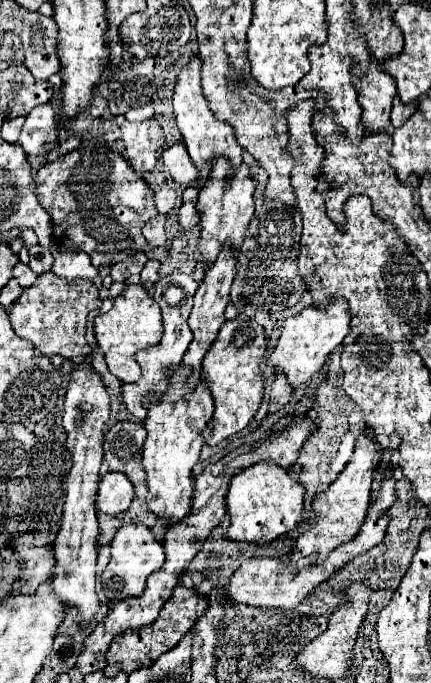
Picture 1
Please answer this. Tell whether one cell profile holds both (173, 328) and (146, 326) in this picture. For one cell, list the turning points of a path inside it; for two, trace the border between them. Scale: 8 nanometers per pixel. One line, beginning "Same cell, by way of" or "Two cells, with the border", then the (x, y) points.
Two cells, with the border (137, 380), (141, 379), (141, 368), (137, 363), (136, 353), (157, 345), (162, 340), (163, 335), (163, 319), (160, 306), (154, 301), (152, 293)

